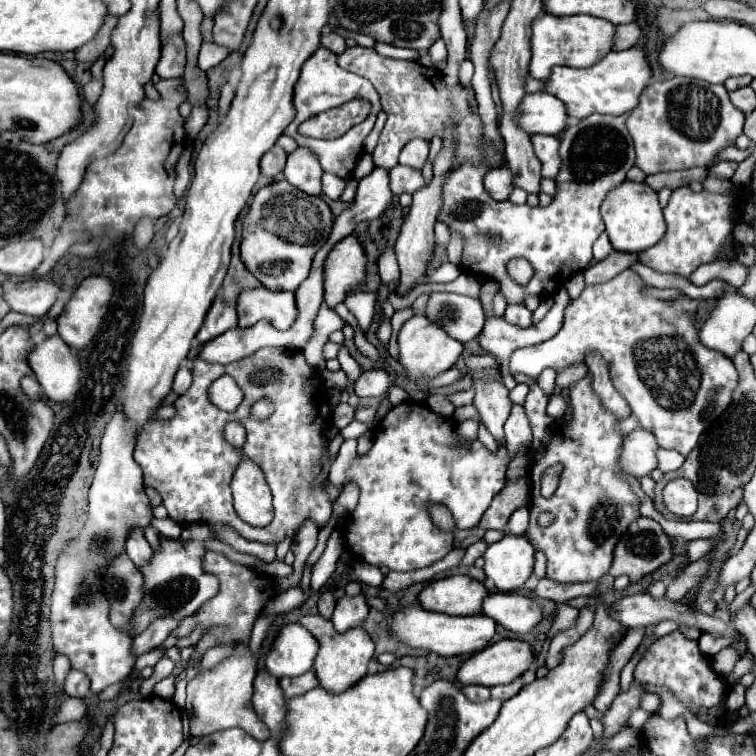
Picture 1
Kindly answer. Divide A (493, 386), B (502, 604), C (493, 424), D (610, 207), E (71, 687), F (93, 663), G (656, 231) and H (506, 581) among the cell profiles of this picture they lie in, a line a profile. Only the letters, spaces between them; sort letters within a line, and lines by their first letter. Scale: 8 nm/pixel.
A C
B
D G
E
F
H

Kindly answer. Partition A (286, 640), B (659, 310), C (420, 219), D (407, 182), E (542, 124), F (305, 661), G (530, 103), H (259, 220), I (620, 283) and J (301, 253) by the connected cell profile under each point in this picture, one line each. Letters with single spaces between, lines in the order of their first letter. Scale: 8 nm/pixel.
A F
B I
C
D
E G
H J

